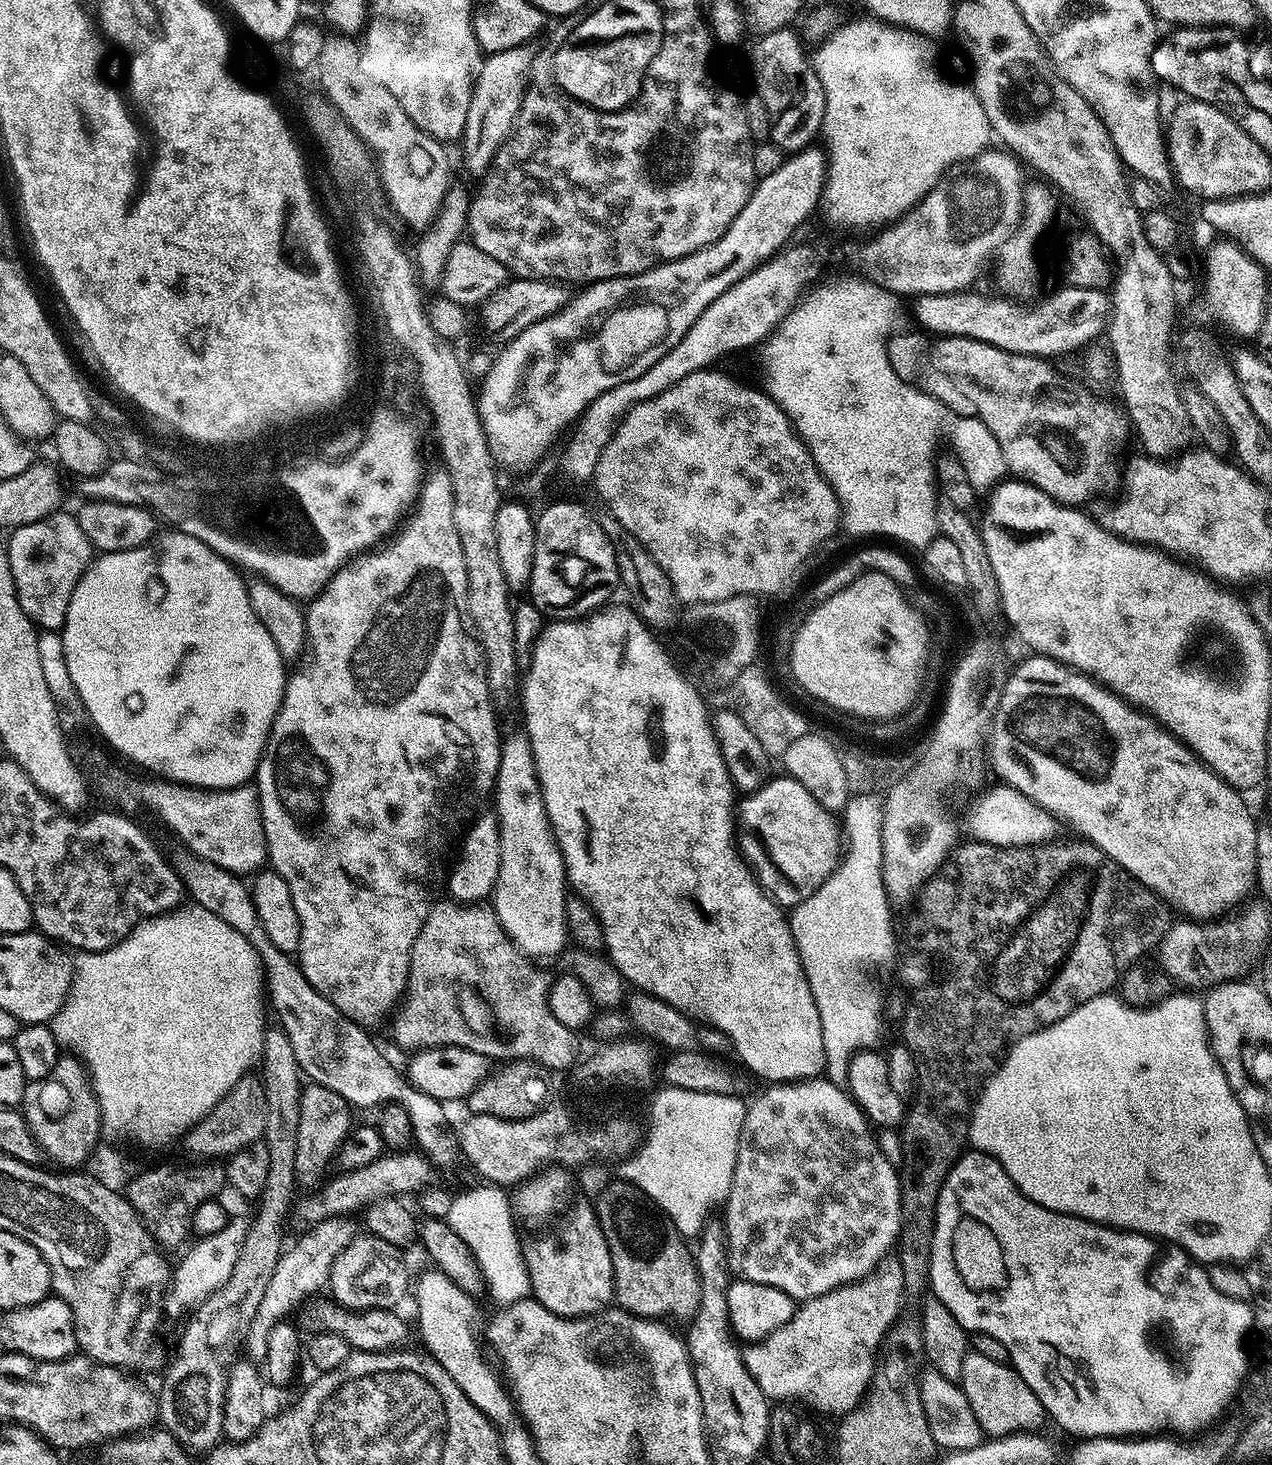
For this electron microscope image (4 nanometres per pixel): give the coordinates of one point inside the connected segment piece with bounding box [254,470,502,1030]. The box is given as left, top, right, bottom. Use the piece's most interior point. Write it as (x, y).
(382, 752)

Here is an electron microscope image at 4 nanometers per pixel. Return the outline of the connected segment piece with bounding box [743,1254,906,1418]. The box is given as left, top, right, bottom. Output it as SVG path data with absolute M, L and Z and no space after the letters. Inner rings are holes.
M889 1254L861 1280L844 1284L813 1300L803 1301L786 1326L770 1334L764 1341L749 1343L743 1349L746 1370L750 1370L754 1382L758 1382L758 1390L762 1390L770 1402L801 1400L820 1412L829 1412L833 1418L839 1418L864 1399L872 1382L884 1336L901 1319L900 1307L904 1300L906 1293L902 1282L902 1266L895 1255Z

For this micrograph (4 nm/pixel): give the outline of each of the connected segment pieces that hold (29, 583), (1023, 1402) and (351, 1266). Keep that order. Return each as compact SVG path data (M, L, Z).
M57 510L52 515L42 518L38 522L30 522L26 526L11 529L12 536L6 541L10 574L14 578L14 586L18 594L18 606L22 606L24 613L31 618L37 629L56 628L63 629L66 610L70 606L70 598L74 594L74 586L82 578L82 574L94 559L92 543L82 534L82 526L76 521L75 515L70 511Z
M969 1351L962 1362L962 1374L958 1385L970 1402L970 1407L978 1418L978 1426L985 1437L1032 1434L1037 1431L1035 1428L1046 1424L1042 1402L1038 1402L1034 1390L1026 1386L1026 1382L1017 1374L1011 1363L1003 1364L986 1354Z
M371 1234L353 1235L339 1254L334 1258L332 1269L330 1270L330 1278L327 1282L327 1287L332 1288L330 1292L331 1299L337 1304L346 1306L347 1308L391 1308L397 1307L396 1303L404 1296L404 1291L409 1291L410 1280L408 1284L408 1268L404 1265L401 1249L396 1248L390 1242L386 1242L382 1238Z

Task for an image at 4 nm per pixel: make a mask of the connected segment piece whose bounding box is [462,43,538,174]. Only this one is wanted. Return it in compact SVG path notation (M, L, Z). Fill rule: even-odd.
M526 43L513 49L489 53L477 72L462 137L466 166L472 172L477 174L486 172L497 150L512 132L516 116L524 100L524 93L530 82L532 61L538 55L537 49L532 47L534 46L531 43Z

